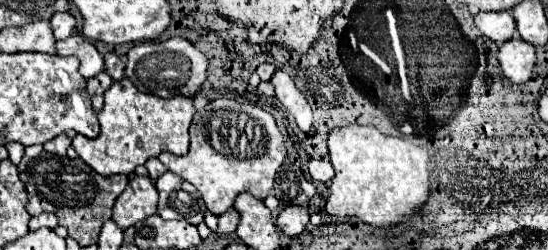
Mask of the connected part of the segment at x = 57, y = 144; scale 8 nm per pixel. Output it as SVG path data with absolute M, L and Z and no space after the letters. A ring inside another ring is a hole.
M65 132L65 134L61 134L61 136L57 136L57 138L49 140L49 142L45 142L43 148L45 148L45 152L49 152L49 154L65 156L65 154L67 154L67 148L71 146L71 140L73 140L73 132Z

